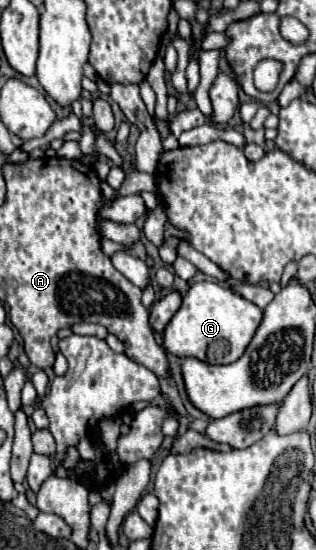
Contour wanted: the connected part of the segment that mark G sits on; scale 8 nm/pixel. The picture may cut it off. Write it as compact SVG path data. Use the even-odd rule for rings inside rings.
M201 281L189 287L183 305L167 323L163 331L163 349L181 359L195 357L209 365L227 365L243 355L261 323L261 317L263 311L257 305L235 295L229 287Z

